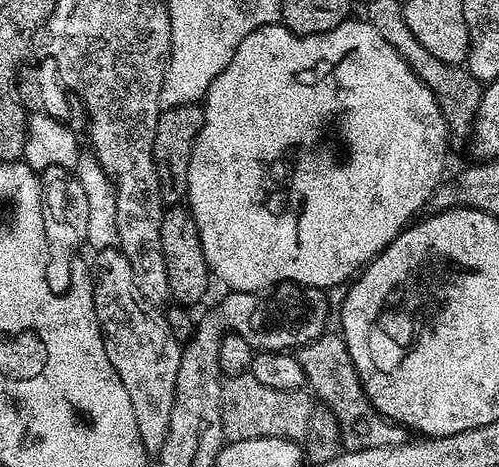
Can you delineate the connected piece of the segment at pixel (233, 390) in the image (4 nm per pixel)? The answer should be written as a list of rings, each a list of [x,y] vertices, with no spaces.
[[[248,373],[225,378],[221,388],[221,423],[229,442],[282,438],[300,443],[311,428],[311,412],[314,408],[315,398],[312,393],[304,389],[267,388],[267,384],[259,384],[259,380]]]

